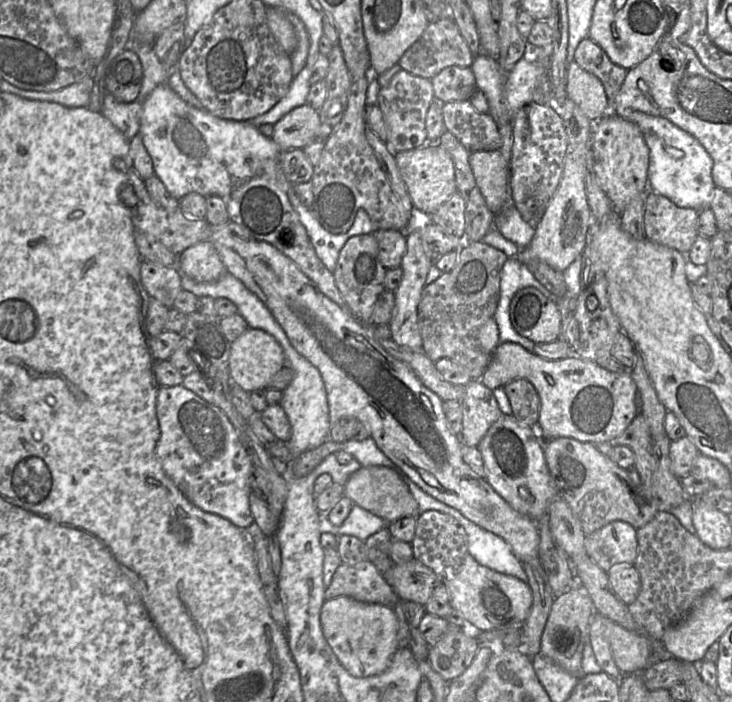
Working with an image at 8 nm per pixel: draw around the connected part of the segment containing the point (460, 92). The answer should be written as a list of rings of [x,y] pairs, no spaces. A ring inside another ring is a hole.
[[[450,66],[431,80],[435,101],[442,104],[470,100],[478,89],[470,67]]]

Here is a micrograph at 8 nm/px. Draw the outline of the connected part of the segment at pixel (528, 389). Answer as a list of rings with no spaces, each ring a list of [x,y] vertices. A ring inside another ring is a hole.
[[[514,379],[503,387],[512,408],[512,416],[519,422],[536,427],[540,413],[540,398],[526,379]]]

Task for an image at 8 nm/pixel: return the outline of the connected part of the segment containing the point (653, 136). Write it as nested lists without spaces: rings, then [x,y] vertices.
[[[616,109],[615,114],[637,125],[643,134],[649,148],[648,190],[667,197],[681,208],[693,208],[698,211],[709,208],[716,187],[712,179],[713,161],[698,140],[663,117],[652,116],[632,109]]]

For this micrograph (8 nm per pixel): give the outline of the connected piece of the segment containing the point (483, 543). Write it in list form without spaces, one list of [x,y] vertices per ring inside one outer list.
[[[466,517],[454,518],[463,526],[467,534],[468,554],[480,565],[527,583],[522,563],[504,539],[479,527]]]

